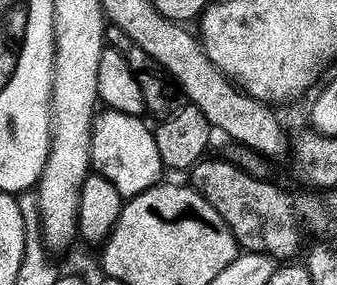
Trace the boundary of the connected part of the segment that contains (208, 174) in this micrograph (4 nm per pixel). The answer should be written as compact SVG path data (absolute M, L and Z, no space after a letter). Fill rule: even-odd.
M202 158L188 173L188 183L215 208L230 228L238 245L246 252L264 252L280 258L293 258L301 248L301 224L289 196L281 188L252 176L252 171L238 166L228 158Z

